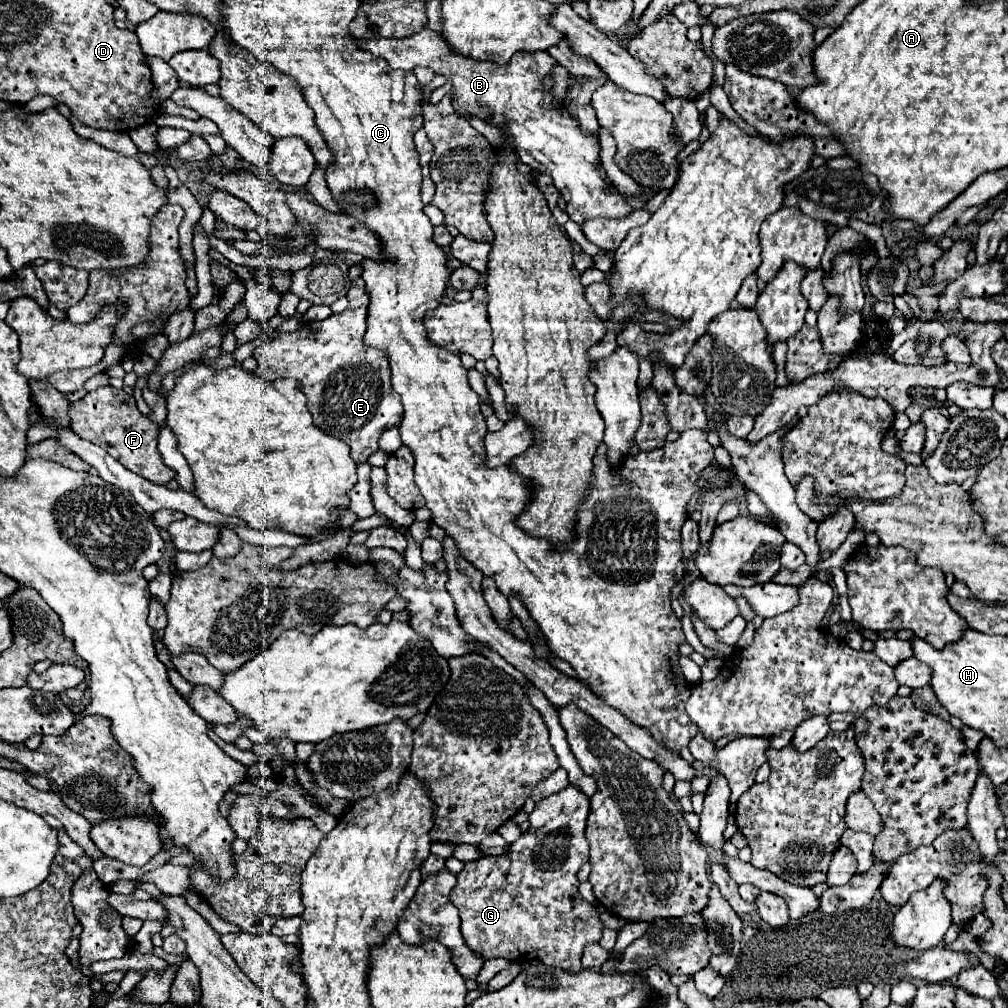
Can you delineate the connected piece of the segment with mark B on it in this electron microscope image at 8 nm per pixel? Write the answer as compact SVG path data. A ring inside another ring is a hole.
M423 28L421 32L403 38L403 40L371 40L369 50L375 56L383 56L391 68L401 68L401 70L413 70L415 66L427 66L435 74L445 76L449 82L453 82L453 106L461 116L479 116L481 120L491 120L495 126L505 126L509 134L515 138L515 152L519 154L521 162L527 164L531 170L549 174L553 178L553 184L559 188L561 196L567 202L567 214L573 222L579 226L583 220L593 220L593 218L625 218L633 212L631 204L627 204L627 198L623 194L617 194L617 188L603 176L597 168L601 166L601 144L597 136L591 136L589 132L583 132L577 124L577 120L567 112L565 104L569 102L567 98L561 102L561 108L557 110L553 106L553 96L551 96L551 86L543 84L545 76L553 74L553 66L557 64L553 56L547 52L535 52L535 54L515 54L509 64L501 66L497 62L489 60L471 60L469 56L459 56L459 52L451 52L447 48L447 42L439 36L439 32L433 32L429 28Z

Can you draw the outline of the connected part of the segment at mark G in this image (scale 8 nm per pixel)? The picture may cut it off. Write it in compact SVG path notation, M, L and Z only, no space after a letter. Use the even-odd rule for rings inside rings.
M567 786L537 804L529 816L531 830L511 844L509 856L485 856L465 864L463 872L457 874L457 886L451 892L451 902L459 910L461 932L471 950L481 954L485 960L507 958L517 962L525 958L539 958L547 966L579 972L583 948L591 942L599 942L603 930L595 906L581 898L577 880L581 864L589 860L589 844L585 838L589 808L589 796L577 786Z

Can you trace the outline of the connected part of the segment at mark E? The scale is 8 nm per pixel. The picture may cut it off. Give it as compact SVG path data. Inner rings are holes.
M363 278L351 282L346 294L349 306L343 314L331 314L327 320L315 322L315 330L307 338L301 330L293 334L275 336L271 342L257 350L259 366L257 376L261 380L293 378L301 384L301 392L307 396L307 408L313 422L337 436L353 436L355 462L365 462L375 450L379 436L401 422L403 406L399 394L393 392L387 364L387 352L367 352L363 346L363 334L367 330L367 290Z

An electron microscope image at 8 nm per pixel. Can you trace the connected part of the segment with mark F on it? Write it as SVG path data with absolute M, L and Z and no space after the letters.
M103 386L95 392L89 392L81 400L71 404L71 428L83 438L97 446L101 446L107 454L111 454L115 460L119 460L125 468L131 472L155 482L155 484L167 484L175 478L175 470L165 466L159 450L157 450L157 434L159 424L143 416L137 406L135 398L127 394L125 390L117 390L113 386Z

